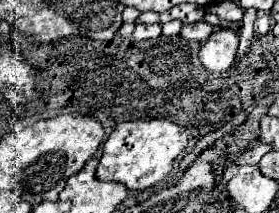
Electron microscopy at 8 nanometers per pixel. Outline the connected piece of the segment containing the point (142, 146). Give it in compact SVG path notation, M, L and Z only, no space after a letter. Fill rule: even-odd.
M149 119L119 123L103 145L103 155L97 165L97 179L123 183L129 191L143 191L163 183L175 169L177 157L187 149L187 131L181 125Z

